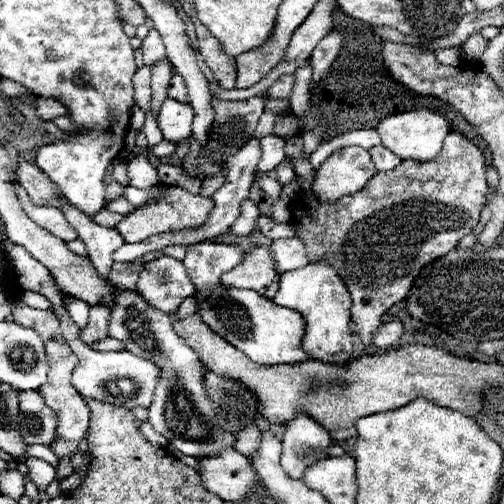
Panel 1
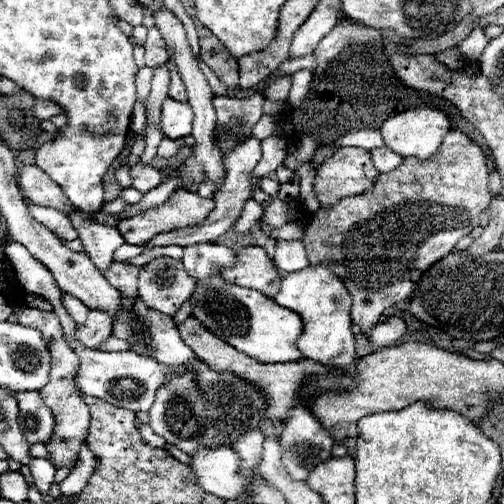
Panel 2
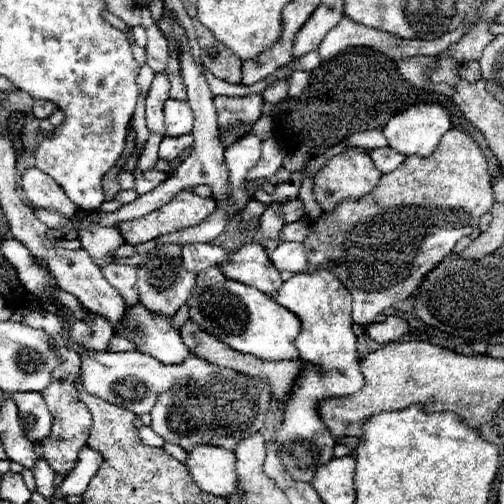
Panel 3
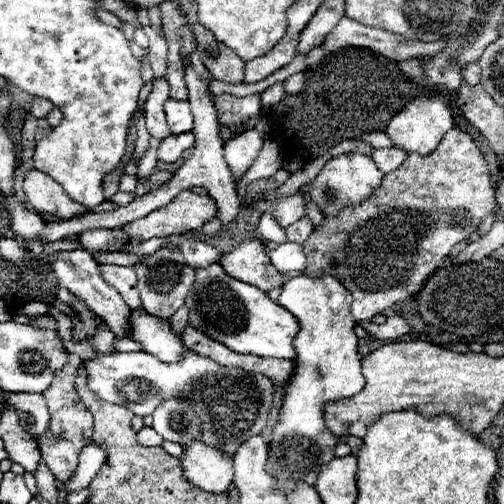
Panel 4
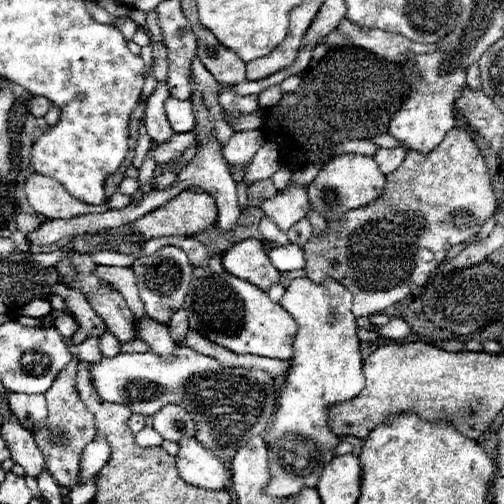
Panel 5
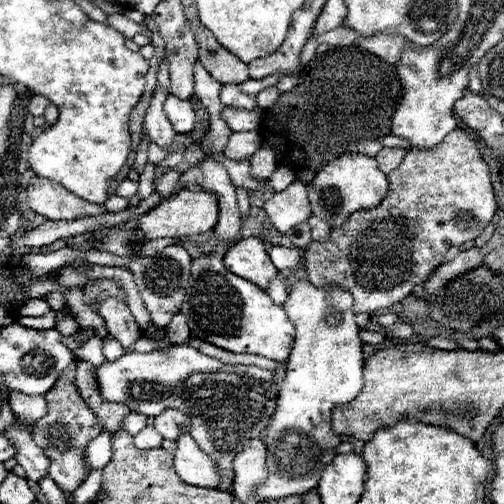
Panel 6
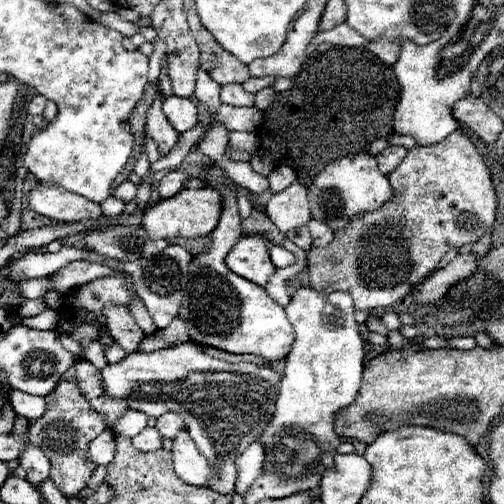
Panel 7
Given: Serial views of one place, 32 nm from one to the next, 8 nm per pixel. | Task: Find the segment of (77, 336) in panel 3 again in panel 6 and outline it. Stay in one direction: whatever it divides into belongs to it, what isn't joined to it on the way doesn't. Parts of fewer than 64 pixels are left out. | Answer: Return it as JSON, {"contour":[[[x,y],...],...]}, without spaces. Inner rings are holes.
{"contour":[[[112,336],[104,338],[104,356],[106,356],[108,360],[118,360],[118,358],[124,356],[124,354],[126,354],[126,350],[120,346],[118,340],[114,340]]]}

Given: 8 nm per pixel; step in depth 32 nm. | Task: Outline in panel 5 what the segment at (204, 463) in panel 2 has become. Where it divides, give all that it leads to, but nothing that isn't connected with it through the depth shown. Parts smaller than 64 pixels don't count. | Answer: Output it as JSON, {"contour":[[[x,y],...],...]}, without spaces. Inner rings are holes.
{"contour":[[[194,438],[192,440],[182,440],[178,442],[180,450],[178,450],[178,456],[176,456],[176,468],[178,468],[178,474],[184,482],[192,484],[192,486],[200,486],[200,488],[206,488],[206,490],[226,490],[230,486],[230,480],[232,480],[232,468],[226,466],[206,448],[202,448]]]}

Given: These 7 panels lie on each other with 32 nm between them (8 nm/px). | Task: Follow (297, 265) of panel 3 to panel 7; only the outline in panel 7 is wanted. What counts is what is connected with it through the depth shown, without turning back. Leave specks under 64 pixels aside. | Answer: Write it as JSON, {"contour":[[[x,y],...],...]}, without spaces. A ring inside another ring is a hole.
{"contour":[[[270,246],[270,256],[272,256],[272,262],[276,268],[286,268],[296,262],[294,254],[288,252],[284,246]]]}

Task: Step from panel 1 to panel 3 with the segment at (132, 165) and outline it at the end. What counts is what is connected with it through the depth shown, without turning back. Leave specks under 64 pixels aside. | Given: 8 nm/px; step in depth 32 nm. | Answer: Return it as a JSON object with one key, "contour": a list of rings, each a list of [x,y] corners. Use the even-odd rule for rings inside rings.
{"contour":[[[136,170],[136,172],[134,172],[136,192],[138,192],[138,194],[146,194],[146,192],[150,192],[152,188],[156,188],[158,184],[162,184],[168,176],[170,176],[170,174],[158,172],[158,170],[150,170],[150,172],[140,172],[140,170]]]}

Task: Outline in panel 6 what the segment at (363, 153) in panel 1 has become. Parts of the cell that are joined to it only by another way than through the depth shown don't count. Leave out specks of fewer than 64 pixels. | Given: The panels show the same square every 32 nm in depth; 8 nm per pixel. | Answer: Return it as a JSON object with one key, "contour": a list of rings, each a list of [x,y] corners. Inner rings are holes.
{"contour":[[[344,154],[332,162],[328,162],[308,184],[308,198],[312,206],[312,214],[326,220],[330,228],[338,228],[346,222],[346,218],[356,210],[376,208],[388,194],[386,174],[380,172],[374,158],[366,154]]]}

